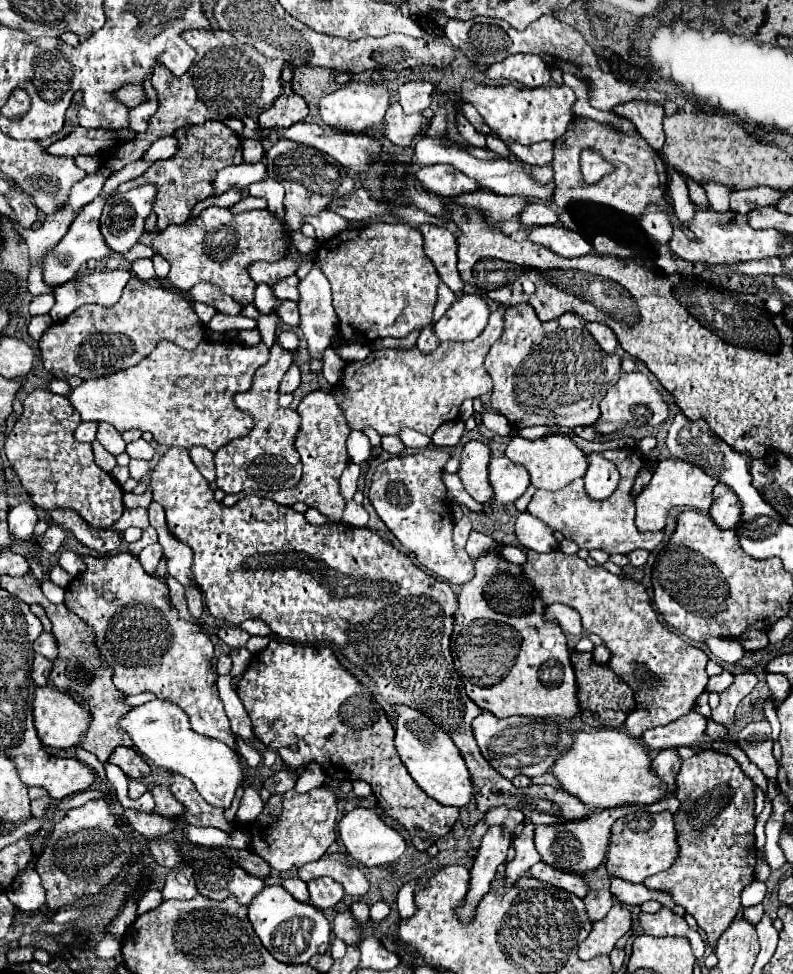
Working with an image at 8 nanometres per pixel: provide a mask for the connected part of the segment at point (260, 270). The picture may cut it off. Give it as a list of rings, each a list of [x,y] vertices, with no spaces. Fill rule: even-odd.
[[[283,258],[279,262],[253,262],[251,264],[251,280],[255,284],[273,286],[277,280],[295,272],[297,272],[297,262],[289,258]]]

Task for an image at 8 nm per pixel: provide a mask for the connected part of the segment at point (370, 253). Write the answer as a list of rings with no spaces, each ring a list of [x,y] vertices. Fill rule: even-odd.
[[[367,224],[363,228],[343,230],[317,250],[315,264],[331,282],[333,306],[339,316],[339,334],[345,342],[371,342],[387,336],[403,338],[411,330],[431,324],[439,276],[433,262],[423,252],[423,236],[417,228],[405,224]]]

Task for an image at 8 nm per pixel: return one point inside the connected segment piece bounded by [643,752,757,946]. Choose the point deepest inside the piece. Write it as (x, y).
(715, 823)

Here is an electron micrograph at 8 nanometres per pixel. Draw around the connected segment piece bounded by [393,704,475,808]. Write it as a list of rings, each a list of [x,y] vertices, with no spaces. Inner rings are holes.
[[[393,704],[393,712],[395,712],[395,740],[393,740],[395,748],[399,752],[401,762],[409,770],[411,778],[419,784],[419,788],[425,790],[437,802],[447,806],[461,808],[467,802],[471,802],[475,792],[471,786],[469,770],[449,734],[441,732],[427,716],[423,716],[415,708]]]

